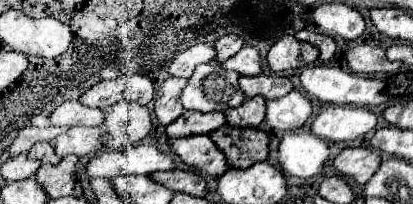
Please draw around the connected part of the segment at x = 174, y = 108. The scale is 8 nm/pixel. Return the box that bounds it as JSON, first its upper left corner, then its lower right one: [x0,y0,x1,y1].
[153,77,185,125]

